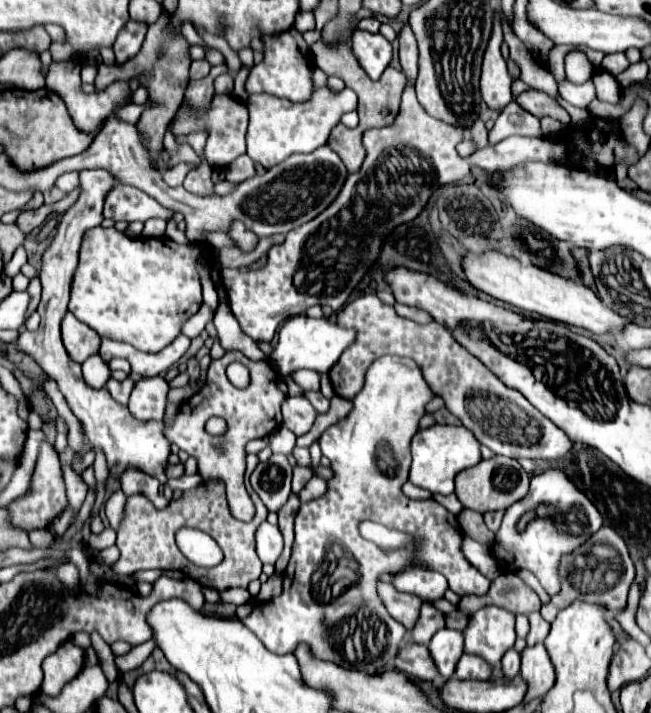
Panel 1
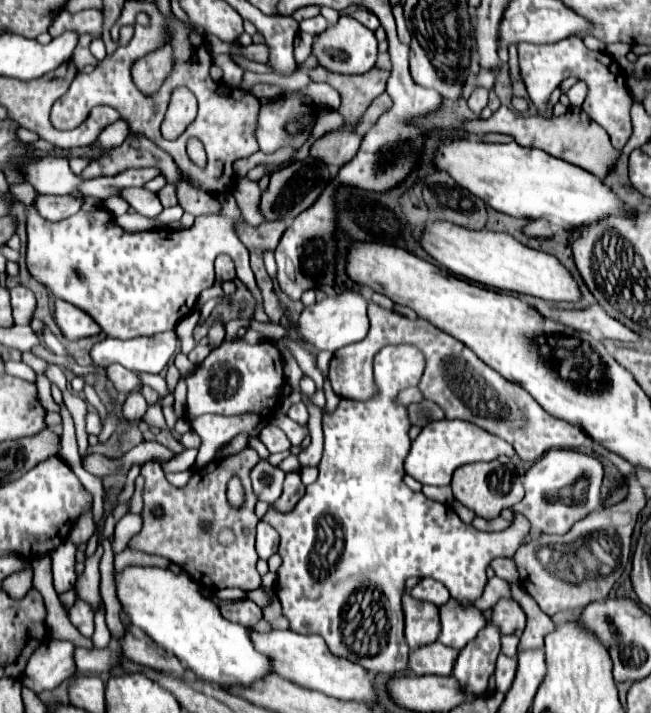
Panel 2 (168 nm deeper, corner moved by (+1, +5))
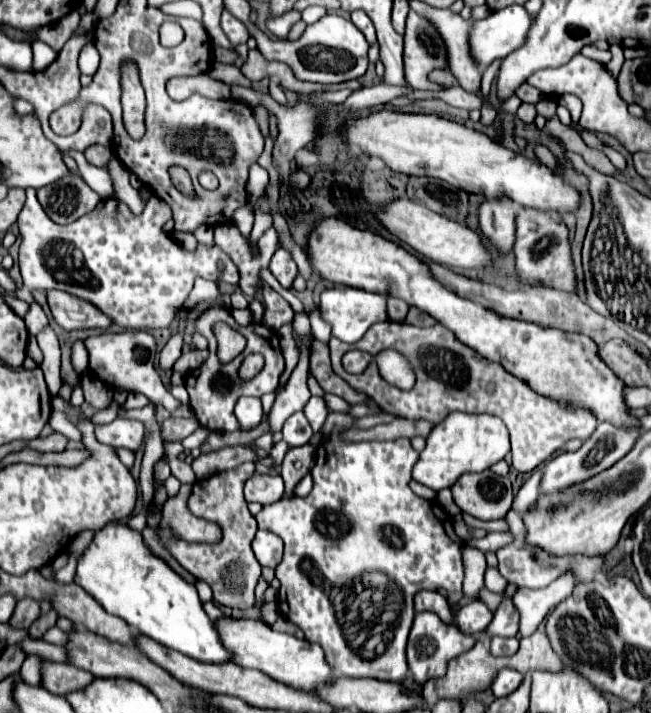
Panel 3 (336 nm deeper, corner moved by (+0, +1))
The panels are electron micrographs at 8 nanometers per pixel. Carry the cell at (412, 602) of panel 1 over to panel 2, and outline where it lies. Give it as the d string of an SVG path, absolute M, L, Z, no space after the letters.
M404 593L402 611L406 617L406 641L410 649L436 641L440 633L440 613L434 603L416 601L414 597Z

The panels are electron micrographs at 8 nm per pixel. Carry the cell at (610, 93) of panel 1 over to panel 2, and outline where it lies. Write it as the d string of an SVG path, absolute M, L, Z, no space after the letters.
M570 37L570 39L558 41L558 43L550 43L550 45L522 43L522 45L518 45L518 65L520 65L520 75L524 79L532 105L546 119L552 117L550 95L564 79L578 77L580 81L586 81L588 97L584 101L584 111L598 125L602 125L608 131L610 141L616 149L622 149L626 145L628 137L632 135L632 125L630 125L632 99L626 89L626 77L624 77L622 67L608 53L590 51L582 43L580 37Z

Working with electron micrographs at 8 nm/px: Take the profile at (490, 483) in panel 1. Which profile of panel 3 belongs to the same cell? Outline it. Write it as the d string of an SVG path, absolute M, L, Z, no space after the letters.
M491 469L481 473L465 473L451 487L457 507L481 521L503 519L513 505L513 489L509 477L501 477Z

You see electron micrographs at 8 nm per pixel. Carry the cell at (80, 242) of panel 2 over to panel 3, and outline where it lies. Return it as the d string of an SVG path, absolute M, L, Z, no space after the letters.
M27 189L27 201L23 211L19 213L19 233L21 233L21 249L19 249L19 267L23 275L23 283L27 289L61 289L73 293L85 301L91 301L103 313L107 313L113 323L121 325L123 329L161 329L169 327L177 309L183 307L185 299L193 289L195 277L205 277L211 281L225 279L227 283L237 285L239 271L233 261L215 245L205 247L199 245L195 253L185 251L171 235L163 233L165 218L172 218L171 208L157 196L149 200L141 215L133 215L131 209L111 197L101 201L91 213L83 215L81 219L69 225L53 223L47 213L41 209L35 189Z

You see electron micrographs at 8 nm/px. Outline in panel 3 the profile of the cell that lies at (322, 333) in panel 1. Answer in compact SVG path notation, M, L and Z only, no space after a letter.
M337 285L331 289L325 289L321 293L321 315L333 325L333 335L345 343L355 343L359 341L365 331L379 321L389 319L387 317L387 295L385 293L367 293L365 289L355 289L347 285Z

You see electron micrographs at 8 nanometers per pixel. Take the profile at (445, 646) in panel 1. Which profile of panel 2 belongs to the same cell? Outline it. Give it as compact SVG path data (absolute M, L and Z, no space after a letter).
M450 599L446 605L440 607L440 625L442 629L438 641L446 647L460 651L478 635L478 631L486 625L486 619L478 609L462 609L458 601Z

